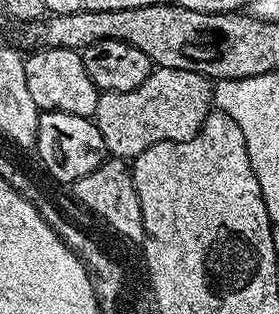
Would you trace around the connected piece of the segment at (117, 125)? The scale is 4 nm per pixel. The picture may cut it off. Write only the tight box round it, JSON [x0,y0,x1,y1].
[94,67,214,158]

